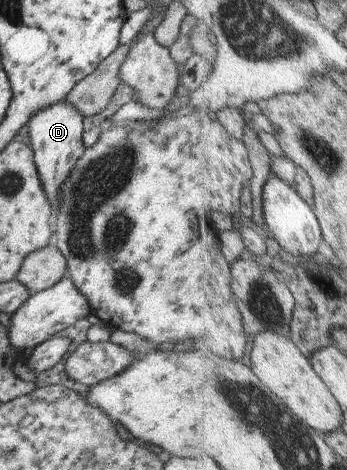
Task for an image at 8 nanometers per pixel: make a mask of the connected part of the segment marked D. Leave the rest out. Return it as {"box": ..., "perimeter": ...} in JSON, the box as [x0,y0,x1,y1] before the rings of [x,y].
{"box":[25,99,85,212],"perimeter":[[[61,99],[59,103],[49,105],[43,111],[37,111],[25,125],[28,127],[29,147],[34,156],[39,181],[41,181],[41,187],[47,195],[47,201],[53,212],[57,203],[60,203],[59,191],[62,189],[59,187],[63,185],[69,171],[73,170],[75,161],[85,150],[81,139],[82,116],[81,113],[77,113],[77,109],[73,105],[67,103],[67,99]]]}

